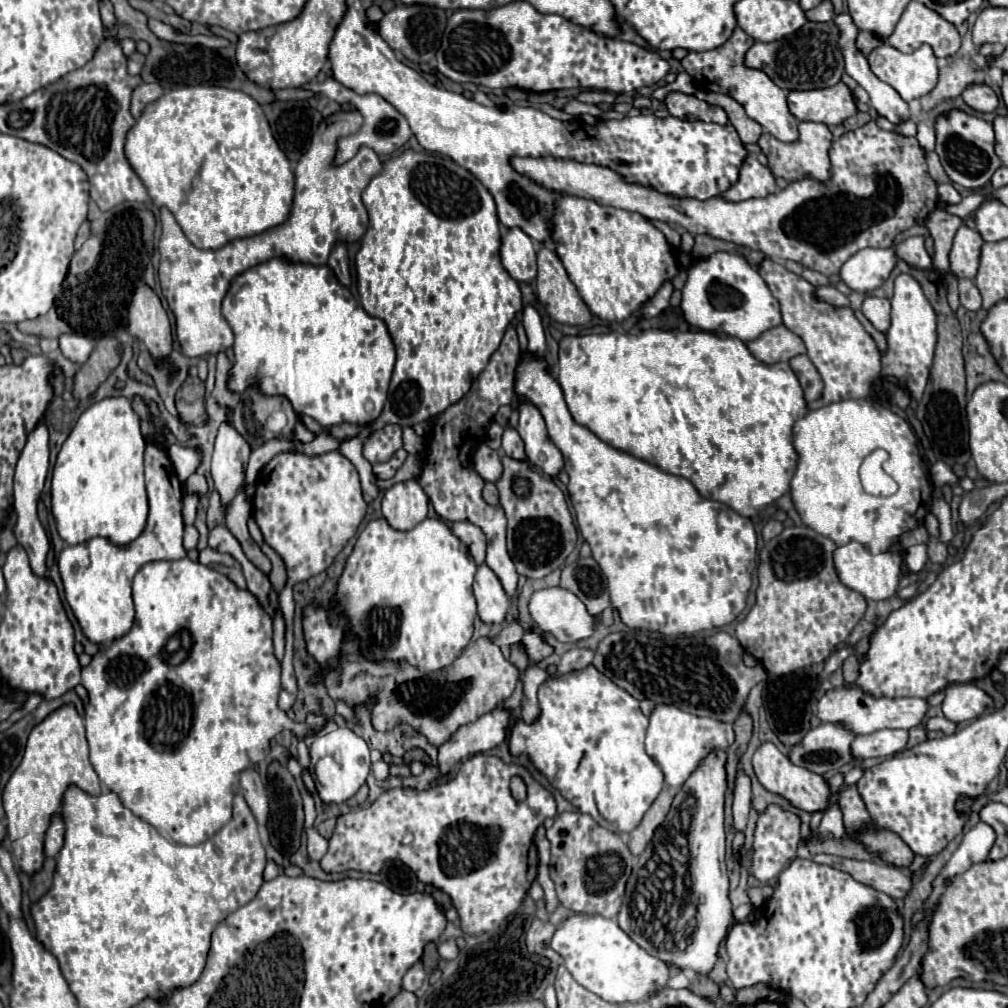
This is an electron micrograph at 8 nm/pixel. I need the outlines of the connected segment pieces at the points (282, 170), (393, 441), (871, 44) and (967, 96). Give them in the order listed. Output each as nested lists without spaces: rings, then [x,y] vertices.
[[[183,85],[183,87],[174,87],[174,90],[169,89],[157,101],[149,103],[143,109],[141,117],[135,121],[135,125],[129,129],[127,141],[125,141],[125,157],[131,163],[131,167],[135,169],[135,173],[139,175],[139,179],[143,181],[143,185],[147,187],[151,201],[157,207],[167,207],[169,211],[173,211],[185,237],[195,247],[205,247],[205,249],[221,247],[221,243],[229,243],[229,239],[239,239],[241,235],[257,235],[257,231],[265,231],[265,227],[273,227],[273,223],[281,223],[281,219],[285,219],[285,211],[289,211],[289,199],[293,199],[291,165],[289,165],[285,153],[279,149],[277,141],[273,139],[271,127],[263,115],[261,105],[243,91],[215,87],[215,85]]]
[[[385,425],[379,431],[373,431],[363,443],[363,457],[369,463],[383,463],[389,461],[391,455],[401,449],[401,427]]]
[[[859,31],[859,37],[857,37],[857,47],[861,47],[861,53],[867,57],[875,47],[879,47],[883,43],[881,37],[869,33],[869,31]]]
[[[969,85],[963,91],[963,99],[975,111],[993,111],[999,105],[997,95],[989,85]]]

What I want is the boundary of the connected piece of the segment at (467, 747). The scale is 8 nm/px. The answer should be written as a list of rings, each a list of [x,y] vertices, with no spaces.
[[[495,709],[481,719],[467,723],[465,727],[459,727],[447,743],[439,747],[437,755],[437,769],[441,775],[449,773],[459,761],[463,761],[467,755],[485,753],[507,737],[507,711]]]

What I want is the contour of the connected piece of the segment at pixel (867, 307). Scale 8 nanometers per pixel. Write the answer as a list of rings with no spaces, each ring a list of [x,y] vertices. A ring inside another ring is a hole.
[[[865,297],[861,305],[863,315],[873,323],[875,329],[883,333],[889,329],[889,309],[891,309],[889,299],[881,299],[881,297]]]

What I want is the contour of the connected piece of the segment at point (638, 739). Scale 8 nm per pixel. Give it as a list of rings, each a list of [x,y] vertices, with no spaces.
[[[593,665],[565,675],[547,677],[539,687],[537,699],[541,709],[539,717],[533,723],[517,721],[513,725],[509,733],[509,753],[527,755],[535,769],[547,777],[551,787],[559,789],[569,803],[579,811],[589,813],[603,827],[611,827],[615,833],[633,831],[665,785],[659,765],[645,753],[643,741],[649,719],[641,713],[639,701]]]

